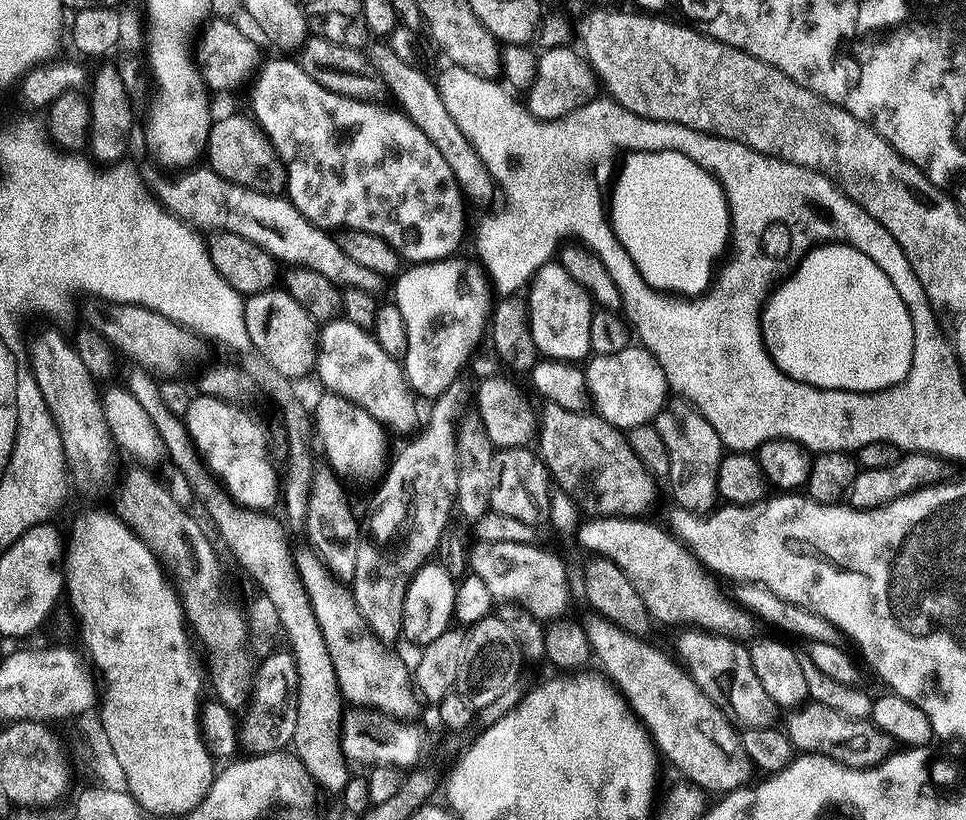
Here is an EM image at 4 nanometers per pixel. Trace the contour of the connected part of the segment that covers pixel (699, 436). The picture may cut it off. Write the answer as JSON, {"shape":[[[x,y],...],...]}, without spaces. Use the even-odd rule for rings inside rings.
{"shape":[[[669,399],[656,416],[654,427],[666,445],[670,455],[670,470],[666,480],[670,482],[670,490],[676,500],[677,507],[701,514],[711,511],[716,504],[717,468],[724,455],[724,447],[717,431],[706,418],[686,400]]]}

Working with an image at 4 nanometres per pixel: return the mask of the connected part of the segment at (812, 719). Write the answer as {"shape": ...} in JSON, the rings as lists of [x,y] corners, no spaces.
{"shape":[[[804,702],[789,707],[786,713],[788,717],[782,721],[782,727],[797,753],[825,756],[852,768],[869,768],[880,764],[893,751],[894,742],[868,720],[846,718],[846,714],[838,714],[838,710],[830,710],[830,706]]]}

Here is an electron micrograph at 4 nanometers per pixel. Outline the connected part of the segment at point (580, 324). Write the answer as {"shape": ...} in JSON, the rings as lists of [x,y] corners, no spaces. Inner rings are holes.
{"shape":[[[549,262],[542,265],[527,285],[526,299],[530,334],[534,334],[534,346],[541,357],[580,362],[580,359],[583,361],[592,352],[590,342],[590,324],[594,313],[592,298],[566,271],[563,263]]]}

